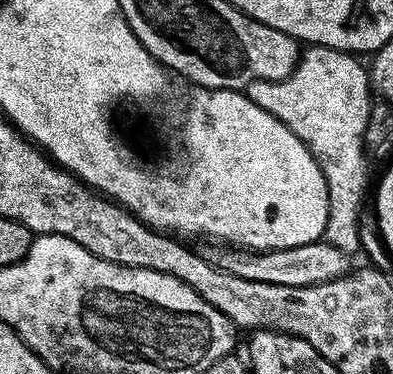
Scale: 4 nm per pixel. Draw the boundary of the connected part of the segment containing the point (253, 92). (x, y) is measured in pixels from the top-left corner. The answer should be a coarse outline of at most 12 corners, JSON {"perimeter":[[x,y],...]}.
{"perimeter":[[308,45],[245,91],[329,188],[323,238],[359,246],[373,105],[356,55]]}

